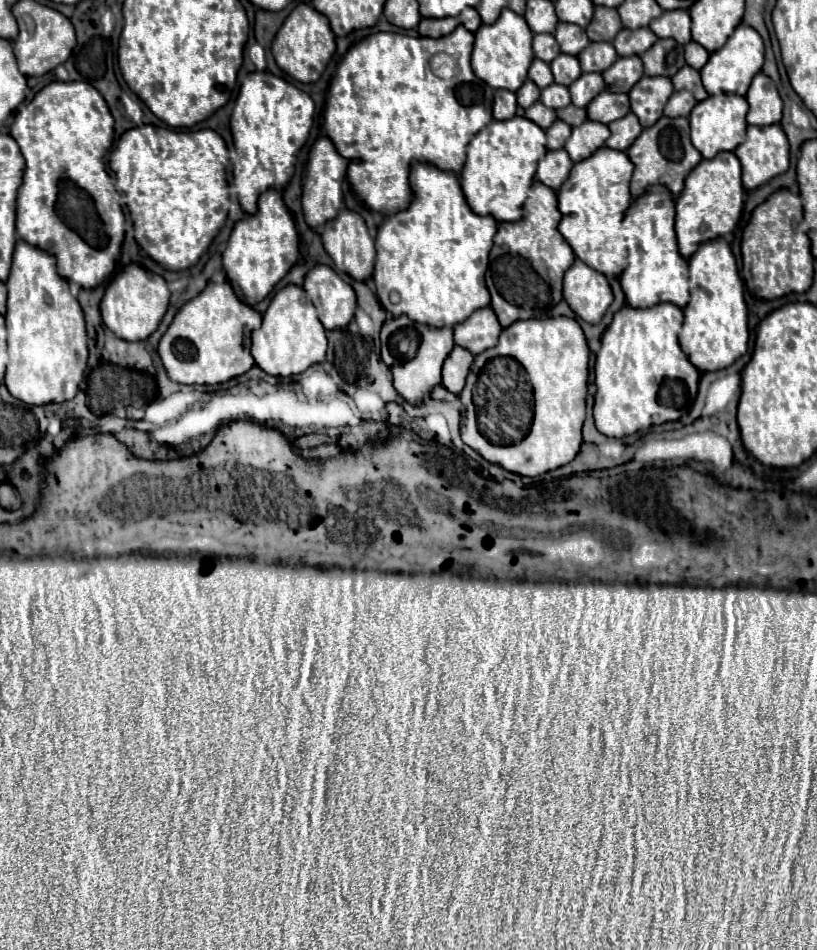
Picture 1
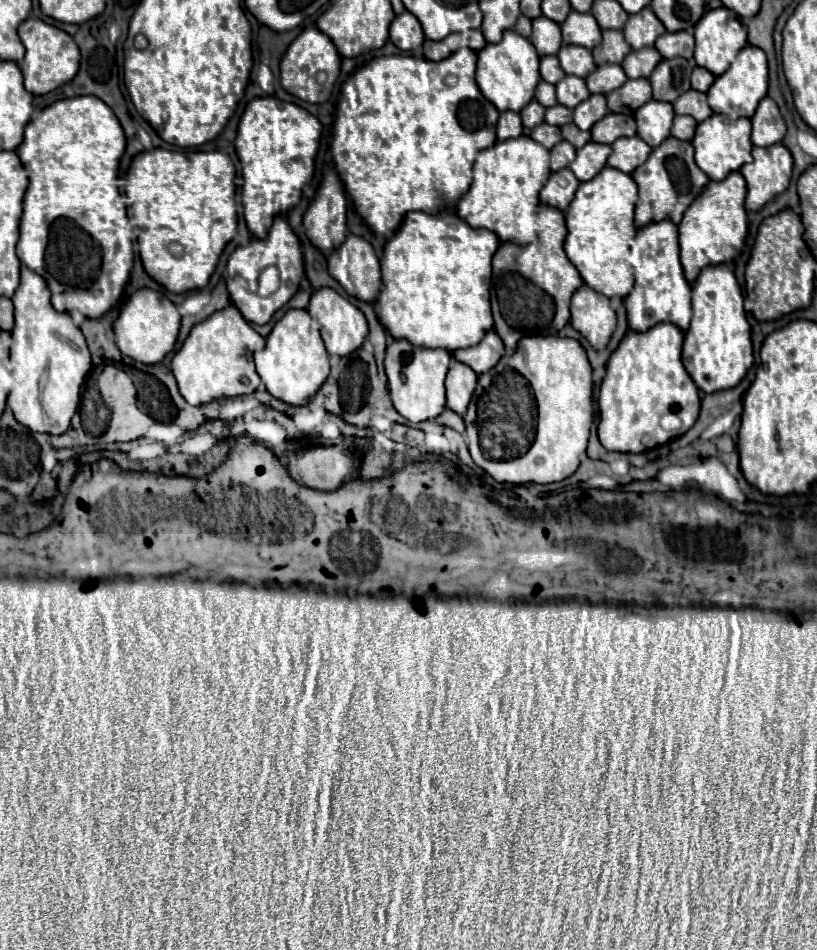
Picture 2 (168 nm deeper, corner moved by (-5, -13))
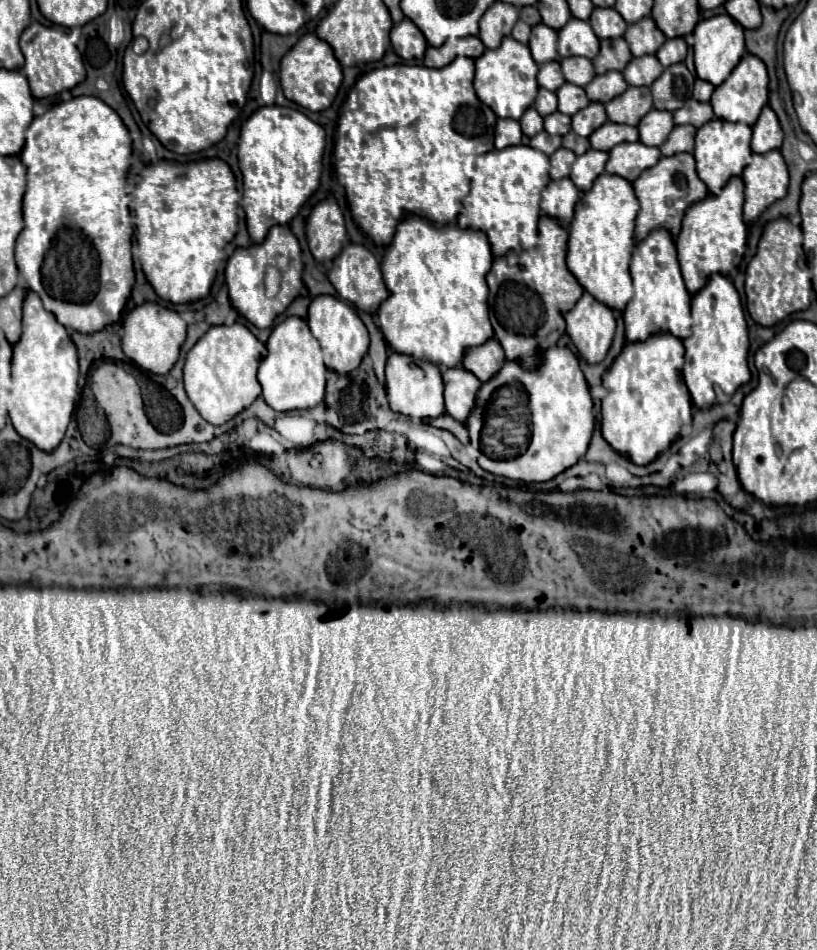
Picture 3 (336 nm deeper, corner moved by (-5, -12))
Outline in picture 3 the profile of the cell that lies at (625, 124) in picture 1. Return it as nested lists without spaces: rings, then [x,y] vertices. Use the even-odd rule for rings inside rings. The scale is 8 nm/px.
[[[619,143],[609,151],[609,161],[605,165],[607,173],[615,173],[625,177],[627,181],[635,181],[643,169],[653,167],[661,157],[657,147],[637,143]]]

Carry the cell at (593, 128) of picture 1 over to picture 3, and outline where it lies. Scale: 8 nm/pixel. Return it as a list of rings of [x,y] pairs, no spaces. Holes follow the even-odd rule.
[[[589,149],[575,159],[569,177],[579,187],[579,191],[587,191],[587,187],[591,187],[591,183],[603,173],[607,159],[609,159],[607,151],[597,149]]]

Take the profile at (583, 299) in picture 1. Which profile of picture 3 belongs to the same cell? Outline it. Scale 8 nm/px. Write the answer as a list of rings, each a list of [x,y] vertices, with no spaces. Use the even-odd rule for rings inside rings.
[[[585,291],[565,321],[571,341],[587,363],[603,361],[615,335],[613,311]]]

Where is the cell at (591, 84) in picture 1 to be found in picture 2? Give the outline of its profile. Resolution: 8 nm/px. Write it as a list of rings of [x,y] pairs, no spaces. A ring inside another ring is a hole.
[[[593,94],[573,110],[573,122],[581,130],[591,130],[593,124],[599,122],[607,112],[609,110],[607,110],[607,104],[605,104],[605,96]]]

